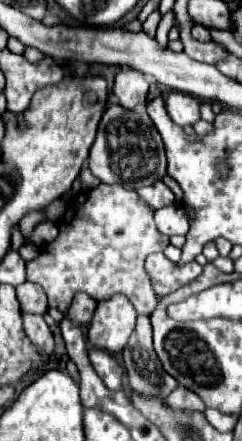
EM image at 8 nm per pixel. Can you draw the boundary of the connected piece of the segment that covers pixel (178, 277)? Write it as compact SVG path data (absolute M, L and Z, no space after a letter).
M152 253L146 259L146 271L152 277L154 291L160 297L164 297L164 295L170 295L172 291L192 283L201 275L203 267L196 261L176 267L176 263L172 263L164 253Z

